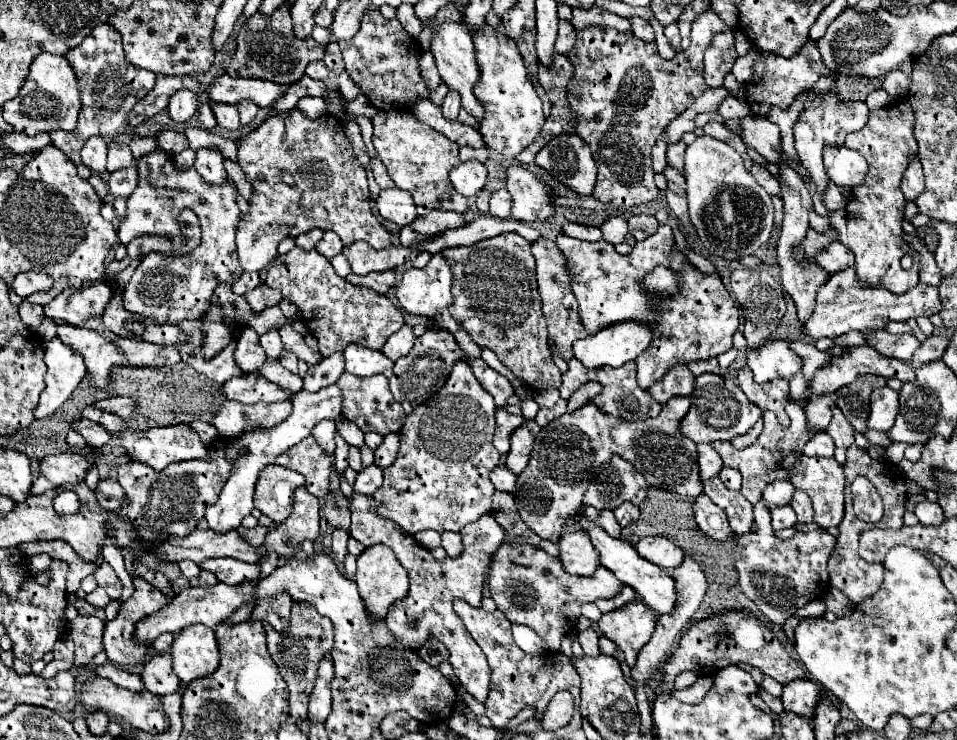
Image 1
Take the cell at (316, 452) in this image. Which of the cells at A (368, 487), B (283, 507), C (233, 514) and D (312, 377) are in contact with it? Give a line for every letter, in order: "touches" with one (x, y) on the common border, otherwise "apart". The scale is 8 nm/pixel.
A: apart
B: touches (293, 471)
C: touches (291, 447)
D: apart

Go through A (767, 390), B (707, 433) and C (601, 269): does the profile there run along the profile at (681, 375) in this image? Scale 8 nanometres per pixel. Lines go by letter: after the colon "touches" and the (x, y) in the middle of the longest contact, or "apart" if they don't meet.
A: apart
B: touches (693, 387)
C: touches (666, 373)

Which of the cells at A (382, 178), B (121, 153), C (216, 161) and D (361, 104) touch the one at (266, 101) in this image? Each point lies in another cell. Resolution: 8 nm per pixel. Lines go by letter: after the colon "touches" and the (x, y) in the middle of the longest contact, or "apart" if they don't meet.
A: apart
B: apart
C: apart
D: apart

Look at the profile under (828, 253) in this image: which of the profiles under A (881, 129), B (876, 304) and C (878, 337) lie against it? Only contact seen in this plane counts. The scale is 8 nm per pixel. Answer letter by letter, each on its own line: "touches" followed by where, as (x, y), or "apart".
A: touches (848, 248)
B: touches (838, 271)
C: apart

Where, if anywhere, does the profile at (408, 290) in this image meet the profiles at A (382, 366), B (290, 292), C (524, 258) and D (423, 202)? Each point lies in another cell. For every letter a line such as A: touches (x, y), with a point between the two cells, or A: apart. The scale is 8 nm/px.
A: apart
B: touches (398, 306)
C: touches (452, 278)
D: apart

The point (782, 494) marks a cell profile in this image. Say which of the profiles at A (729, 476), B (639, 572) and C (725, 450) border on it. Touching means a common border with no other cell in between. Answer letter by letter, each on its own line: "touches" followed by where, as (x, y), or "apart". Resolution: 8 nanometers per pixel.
A: apart
B: apart
C: touches (770, 483)

